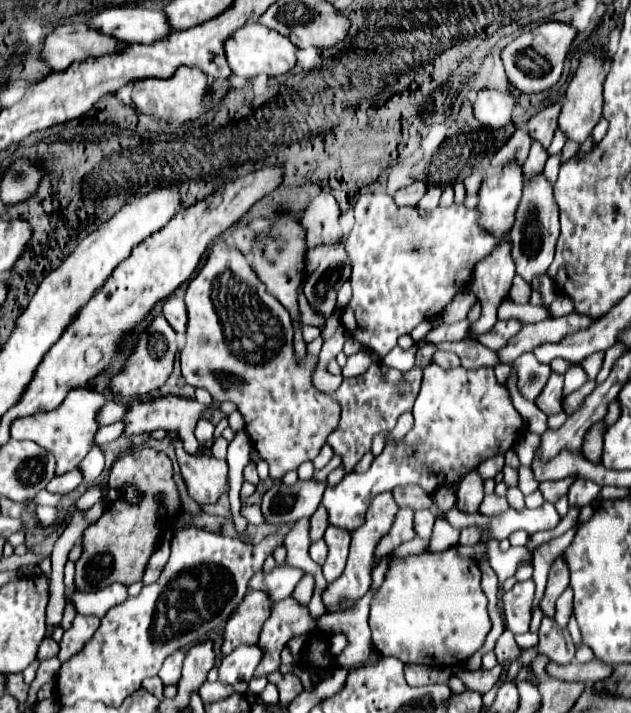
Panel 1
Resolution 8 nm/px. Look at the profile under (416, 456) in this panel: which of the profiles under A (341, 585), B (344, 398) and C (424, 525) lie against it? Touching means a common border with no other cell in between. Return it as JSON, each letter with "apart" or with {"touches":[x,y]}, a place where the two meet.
{"A":{"touches":[368,509]},"B":{"touches":[419,390]},"C":"apart"}

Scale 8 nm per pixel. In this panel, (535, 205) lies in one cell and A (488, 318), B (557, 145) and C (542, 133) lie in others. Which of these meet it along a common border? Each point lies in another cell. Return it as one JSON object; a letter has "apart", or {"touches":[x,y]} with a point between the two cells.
{"A":{"touches":[511,256]},"B":"apart","C":"apart"}

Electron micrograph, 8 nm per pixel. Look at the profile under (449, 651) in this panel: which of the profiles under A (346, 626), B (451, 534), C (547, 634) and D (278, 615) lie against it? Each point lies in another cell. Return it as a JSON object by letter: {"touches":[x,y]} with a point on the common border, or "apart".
{"A":{"touches":[370,605]},"B":{"touches":[443,550]},"C":"apart","D":"apart"}

